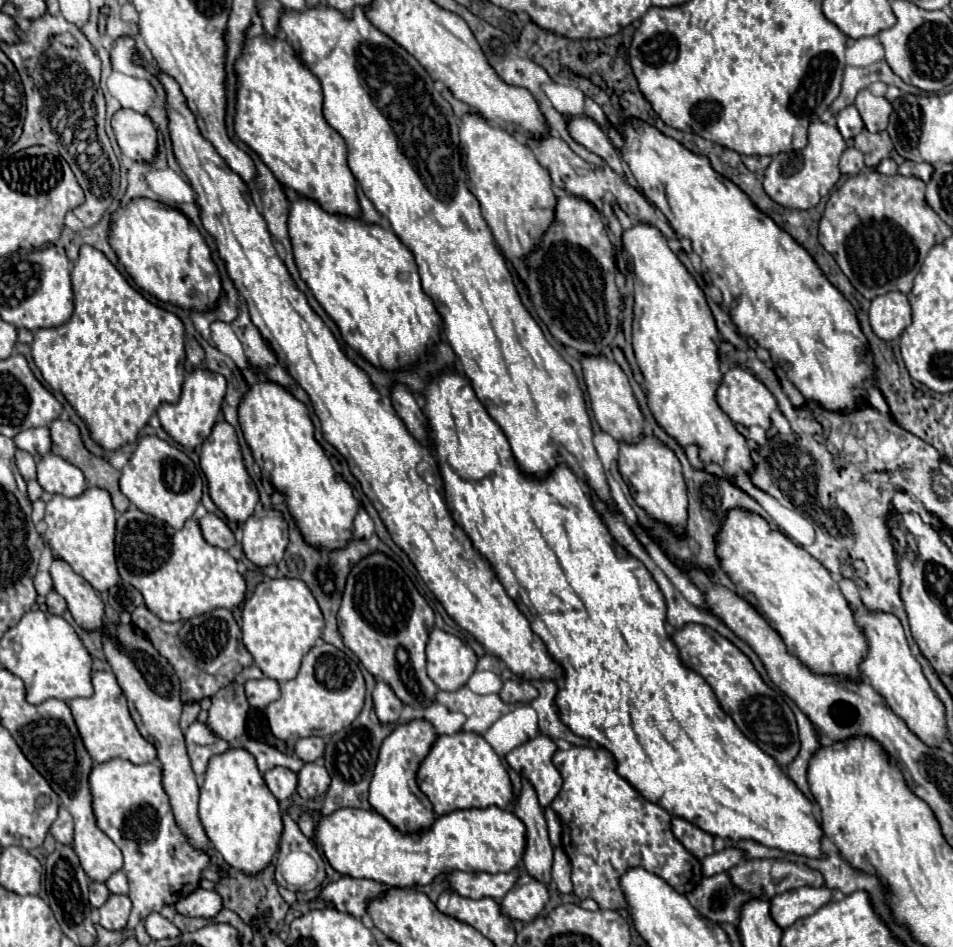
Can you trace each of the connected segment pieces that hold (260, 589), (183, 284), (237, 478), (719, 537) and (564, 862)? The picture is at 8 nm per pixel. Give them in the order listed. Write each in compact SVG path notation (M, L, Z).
M264 578L242 610L242 640L254 656L264 676L286 682L292 680L302 656L316 644L324 632L324 618L308 586L298 578Z
M134 198L110 214L108 240L116 258L126 268L134 284L146 290L148 294L154 294L158 300L168 304L178 304L186 310L206 310L218 302L222 294L222 286L220 286L218 270L210 256L210 248L196 230L196 226L178 208L170 208L150 198Z
M226 420L216 422L212 428L212 434L204 440L202 454L200 454L200 466L208 480L210 498L226 514L226 518L236 524L242 524L244 520L248 520L248 516L254 512L254 508L258 504L258 490L256 490L250 474L244 468L236 432Z
M730 508L722 518L720 528L716 532L716 556L720 560L720 568L730 578L730 582L738 588L738 592L746 596L746 600L782 636L788 652L792 652L812 672L846 674L852 680L860 680L858 664L860 660L864 660L868 652L868 644L860 628L856 628L852 610L846 598L842 596L836 580L816 558L812 558L804 548L796 546L780 530L770 528L770 524L762 516L742 508Z
M554 848L553 864L551 869L552 880L556 882L560 892L572 892L571 863L562 848Z

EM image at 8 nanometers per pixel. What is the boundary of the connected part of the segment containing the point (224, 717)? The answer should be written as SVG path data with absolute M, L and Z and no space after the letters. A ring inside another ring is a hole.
M230 682L222 686L212 696L212 706L208 710L208 726L224 740L236 742L244 734L248 700L244 696L244 684Z

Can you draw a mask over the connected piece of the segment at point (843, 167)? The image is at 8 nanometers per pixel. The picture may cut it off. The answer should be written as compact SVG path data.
M846 148L840 156L840 172L846 176L854 176L864 168L864 156L856 148Z

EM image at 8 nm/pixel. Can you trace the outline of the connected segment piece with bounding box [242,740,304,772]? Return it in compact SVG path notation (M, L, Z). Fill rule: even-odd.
M246 740L242 744L254 758L256 758L256 764L260 768L260 772L266 772L270 768L276 768L276 766L282 766L282 768L288 768L292 772L298 772L304 762L298 758L298 756L288 756L264 742L256 742L256 740Z

